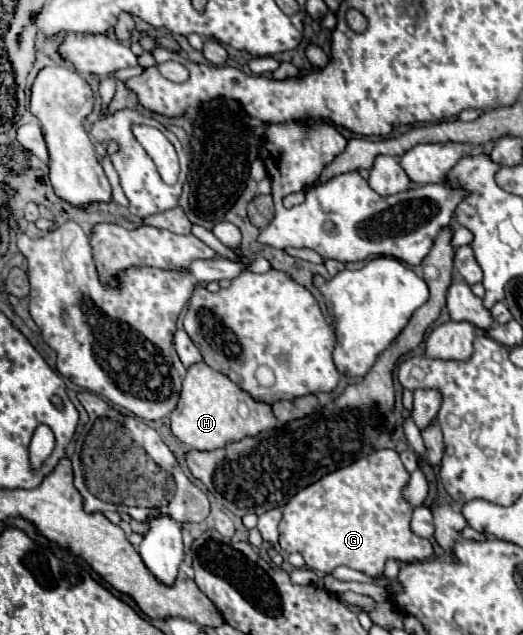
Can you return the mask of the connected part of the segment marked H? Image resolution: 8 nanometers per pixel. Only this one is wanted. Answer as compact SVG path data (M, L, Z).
M194 364L188 368L180 400L176 410L170 414L172 434L184 442L190 450L218 450L246 436L256 436L260 432L278 426L270 406L246 396L228 376L214 372L208 364Z

